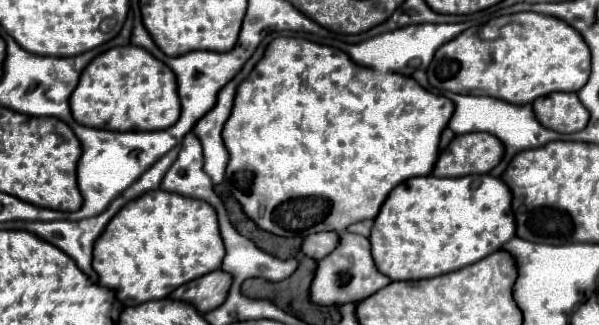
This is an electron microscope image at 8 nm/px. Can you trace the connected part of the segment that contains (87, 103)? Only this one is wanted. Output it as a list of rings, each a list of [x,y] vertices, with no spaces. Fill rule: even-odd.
[[[118,46],[112,48],[100,56],[96,56],[86,70],[80,74],[80,82],[74,88],[70,96],[70,110],[74,120],[78,124],[90,126],[90,128],[106,128],[106,130],[164,130],[170,128],[180,118],[180,98],[176,92],[176,78],[170,72],[170,68],[156,60],[148,50],[142,50],[140,46]]]

